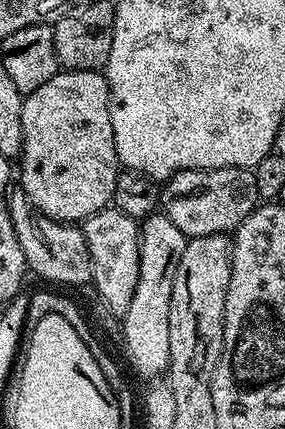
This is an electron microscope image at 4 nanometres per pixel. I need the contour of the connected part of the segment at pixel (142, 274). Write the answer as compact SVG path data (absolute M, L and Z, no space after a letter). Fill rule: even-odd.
M163 214L145 217L140 230L139 286L135 286L135 298L131 298L131 306L120 324L130 366L141 376L157 376L169 367L171 290L175 290L175 270L179 270L179 258L183 258L187 238L183 230Z

